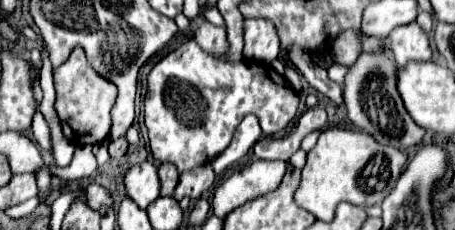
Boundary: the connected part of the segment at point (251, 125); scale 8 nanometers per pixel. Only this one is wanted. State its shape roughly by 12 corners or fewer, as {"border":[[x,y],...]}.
{"border":[[254,115],[238,125],[232,143],[212,159],[216,175],[248,155],[262,129]]}

